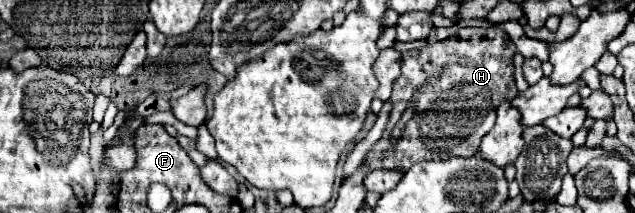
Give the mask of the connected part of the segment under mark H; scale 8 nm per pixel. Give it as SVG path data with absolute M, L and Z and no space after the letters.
M496 26L460 28L448 40L402 52L402 72L392 86L392 110L382 140L392 138L392 128L406 108L412 108L414 116L394 146L376 144L364 156L362 164L370 170L396 170L406 174L412 164L422 160L476 156L480 140L494 128L496 108L518 94L512 64L514 52L516 46L512 40Z

